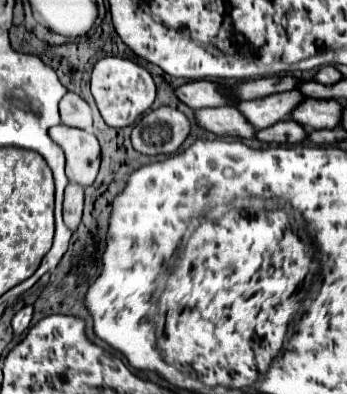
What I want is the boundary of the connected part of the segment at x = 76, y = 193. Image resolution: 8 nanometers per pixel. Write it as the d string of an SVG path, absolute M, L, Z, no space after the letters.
M68 183L64 193L64 223L74 231L82 219L84 207L84 187L78 183Z

